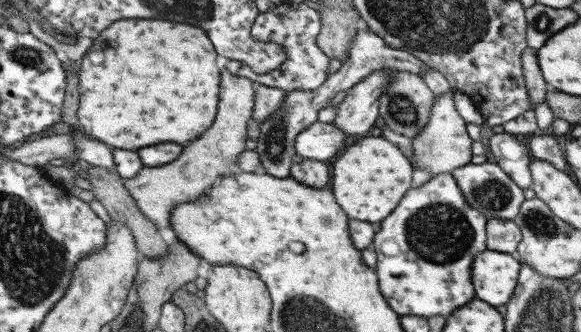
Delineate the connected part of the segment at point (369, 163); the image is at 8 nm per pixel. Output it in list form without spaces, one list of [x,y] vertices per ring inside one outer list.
[[[383,135],[363,136],[359,142],[353,142],[349,146],[333,166],[335,196],[339,204],[343,204],[347,216],[379,225],[381,220],[385,220],[399,206],[399,202],[413,186],[415,168],[397,145]]]

